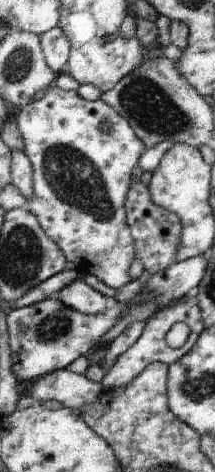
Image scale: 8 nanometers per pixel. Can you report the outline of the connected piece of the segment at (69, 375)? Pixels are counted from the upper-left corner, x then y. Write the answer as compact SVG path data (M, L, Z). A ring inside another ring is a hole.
M67 368L55 370L31 382L31 397L37 403L56 400L63 407L79 409L93 406L101 398L101 384L91 382L84 374L69 372Z

